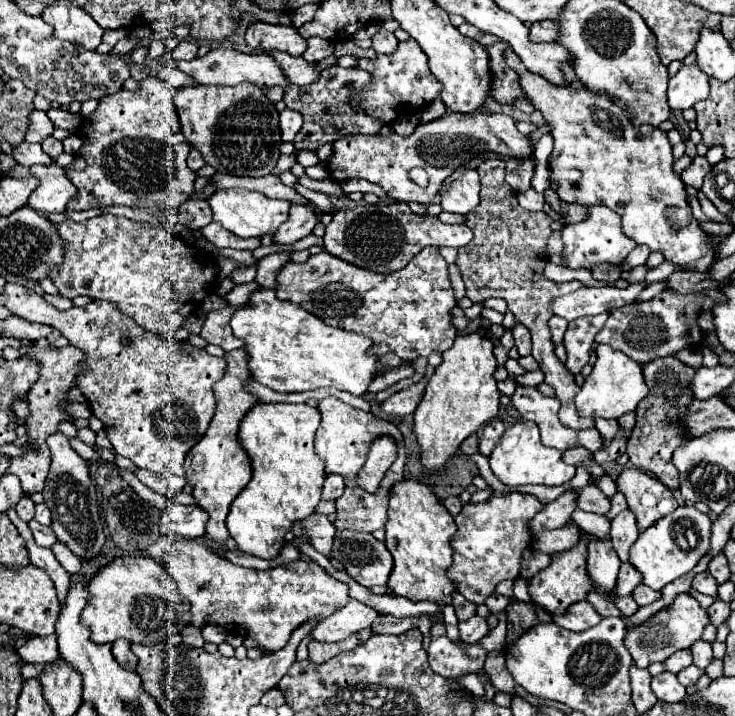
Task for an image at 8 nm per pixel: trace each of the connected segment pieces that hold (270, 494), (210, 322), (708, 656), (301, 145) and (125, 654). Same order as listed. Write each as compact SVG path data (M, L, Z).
M256 404L244 416L240 424L240 442L244 444L244 448L252 458L252 480L234 500L226 516L228 532L236 540L238 550L246 554L254 554L258 558L272 560L280 554L284 546L284 536L286 532L290 532L292 524L314 514L326 478L324 462L314 450L314 434L318 430L318 424L320 424L320 416L316 408L310 408L308 404Z
M234 306L224 308L224 310L218 310L218 312L208 312L200 336L208 344L220 346L224 352L230 352L230 350L236 350L236 348L244 348L244 340L232 336L230 318L232 318L234 312L236 312Z
M704 640L694 642L694 644L690 646L690 650L692 650L692 656L694 656L694 664L696 664L700 670L704 670L704 668L714 660L714 656L712 656L712 646L710 646L708 642L704 642Z
M338 64L326 68L312 84L288 84L284 102L288 108L298 110L304 116L302 132L298 132L298 136L294 138L296 150L318 150L320 146L332 144L348 134L378 134L380 124L376 120L370 120L370 116L366 116L364 112L354 112L354 108L350 108L350 94L364 84L370 84L368 72L362 72L358 68L340 68Z
M120 638L112 644L112 654L116 658L116 662L126 668L126 670L136 670L136 664L138 664L138 658L134 656L134 652L130 650L130 642Z

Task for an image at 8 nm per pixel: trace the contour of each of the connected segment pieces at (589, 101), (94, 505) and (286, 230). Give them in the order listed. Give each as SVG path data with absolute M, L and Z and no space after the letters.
M508 50L506 60L518 72L520 86L528 94L534 108L540 110L544 114L544 120L552 126L550 134L554 136L554 152L548 160L548 168L550 168L552 186L558 192L558 196L564 202L576 202L584 206L604 204L622 218L624 234L632 238L636 244L644 244L652 252L662 252L664 260L672 262L674 266L680 266L682 270L710 272L712 264L718 260L716 246L712 246L710 236L700 228L700 222L690 212L686 186L682 184L680 176L672 168L674 156L666 132L650 124L636 128L628 120L626 108L618 106L608 94L594 93L583 83L578 84L574 74L570 74L570 86L558 88L550 84L546 78L526 70L512 50Z
M56 432L48 438L48 446L52 452L52 466L46 480L46 488L42 492L46 506L52 512L52 530L58 538L58 542L66 544L80 560L92 560L102 552L102 546L106 542L104 524L100 520L98 510L98 496L96 486L92 484L88 462L76 454L76 450L70 446L68 438L62 432Z
M290 204L290 216L282 224L282 228L276 230L274 234L274 244L286 246L302 240L308 236L314 226L316 226L316 212L310 206L300 206L300 204Z

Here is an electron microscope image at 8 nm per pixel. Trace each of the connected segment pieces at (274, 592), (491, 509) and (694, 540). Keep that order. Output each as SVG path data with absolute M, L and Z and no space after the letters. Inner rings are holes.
M194 540L174 542L164 556L178 590L192 604L192 624L224 626L232 634L256 638L268 652L280 650L290 634L308 620L324 620L348 604L348 584L332 578L320 564L296 560L270 570L250 570L230 564Z
M512 492L506 496L490 496L482 504L464 504L462 512L456 516L456 538L452 540L454 546L454 564L448 570L450 578L458 584L458 592L474 602L474 604L484 604L484 600L494 594L494 588L506 580L506 578L518 578L520 576L520 564L522 564L522 552L530 548L532 534L528 528L528 522L544 508L544 504L530 494L520 494Z
M678 506L672 514L658 520L658 524L640 532L638 540L630 548L628 562L642 574L642 582L652 590L662 590L672 580L690 572L710 546L710 518L696 508Z

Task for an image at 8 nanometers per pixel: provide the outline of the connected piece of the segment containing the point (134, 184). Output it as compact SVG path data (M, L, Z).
M148 76L148 78L144 78L142 82L140 82L140 90L136 90L136 92L130 92L130 90L122 90L122 92L118 92L118 94L114 94L114 96L104 96L102 100L100 100L100 106L98 106L98 110L92 114L92 116L88 116L88 118L84 118L82 122L84 124L80 124L80 128L76 130L76 134L82 138L82 148L74 154L74 162L70 164L70 166L66 166L64 170L66 170L66 176L68 176L68 180L76 186L76 190L78 190L78 194L68 202L68 206L66 208L70 208L70 210L88 210L88 208L96 208L96 206L114 206L114 204L124 204L124 206L132 206L132 208L142 208L142 206L148 206L148 208L166 208L166 202L160 202L160 200L152 200L152 194L154 192L176 192L176 198L178 198L178 194L186 194L186 198L194 192L194 180L198 178L198 174L196 172L192 172L188 166L186 166L186 158L188 158L188 154L190 154L190 142L184 138L184 134L182 134L182 130L180 130L180 118L178 118L178 112L176 112L176 106L174 106L174 94L176 94L176 90L170 86L170 84L166 84L164 80L160 80L160 78L156 78L156 76Z

